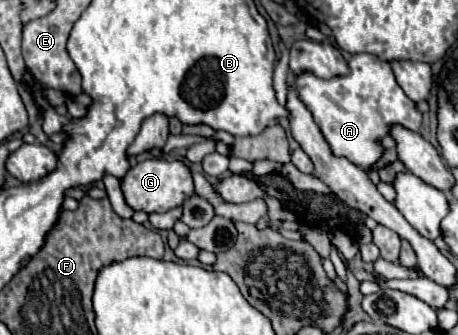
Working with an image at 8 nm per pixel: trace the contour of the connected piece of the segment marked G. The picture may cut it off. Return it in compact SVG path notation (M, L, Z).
M152 158L152 160L144 160L138 162L134 168L128 170L126 178L120 182L122 184L122 192L126 198L126 204L132 210L144 210L144 212L166 212L170 208L180 206L186 198L190 198L194 192L194 180L192 180L192 172L190 168L180 162L180 160L160 160L160 158Z

